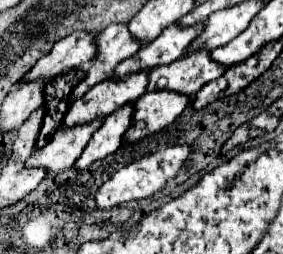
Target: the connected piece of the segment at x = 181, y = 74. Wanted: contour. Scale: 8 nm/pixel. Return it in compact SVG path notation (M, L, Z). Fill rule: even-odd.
M196 52L172 64L150 70L146 90L170 90L184 96L194 96L204 84L220 78L224 70L224 66L216 66L216 62L212 62L210 52Z

